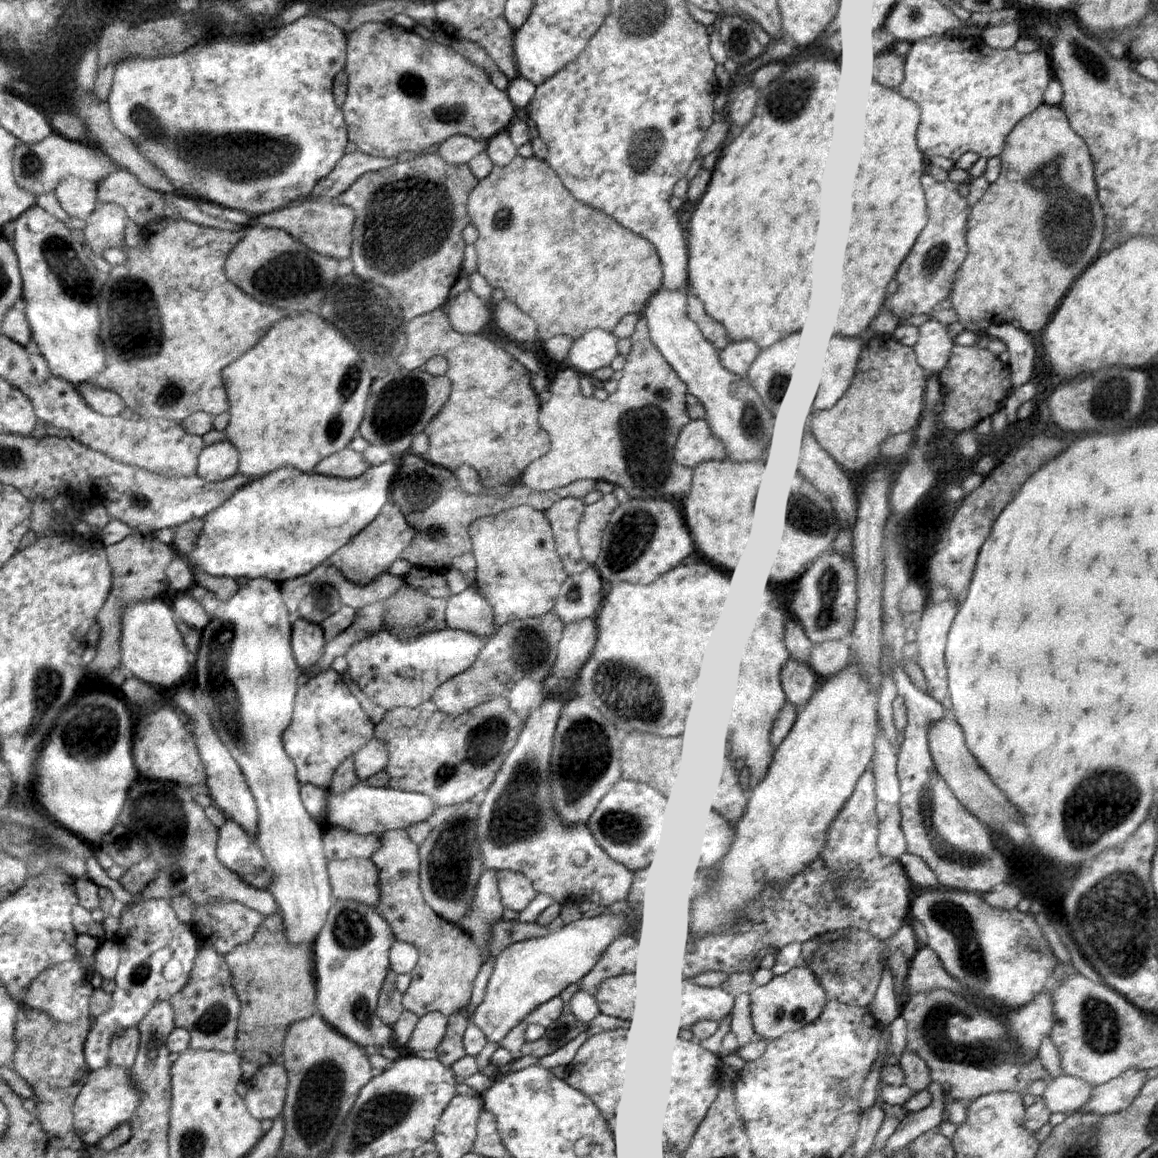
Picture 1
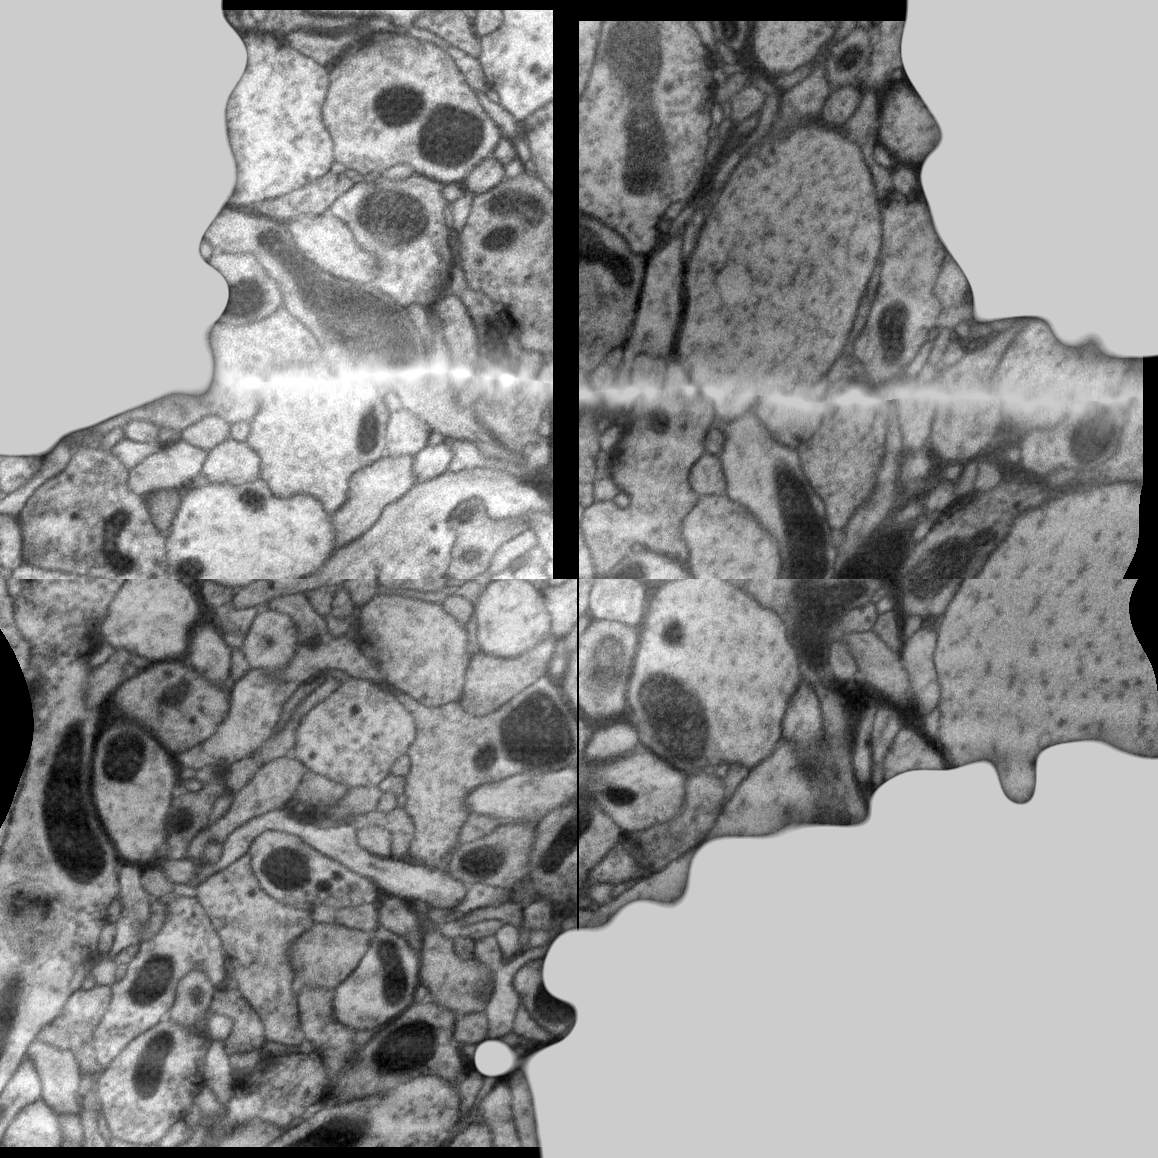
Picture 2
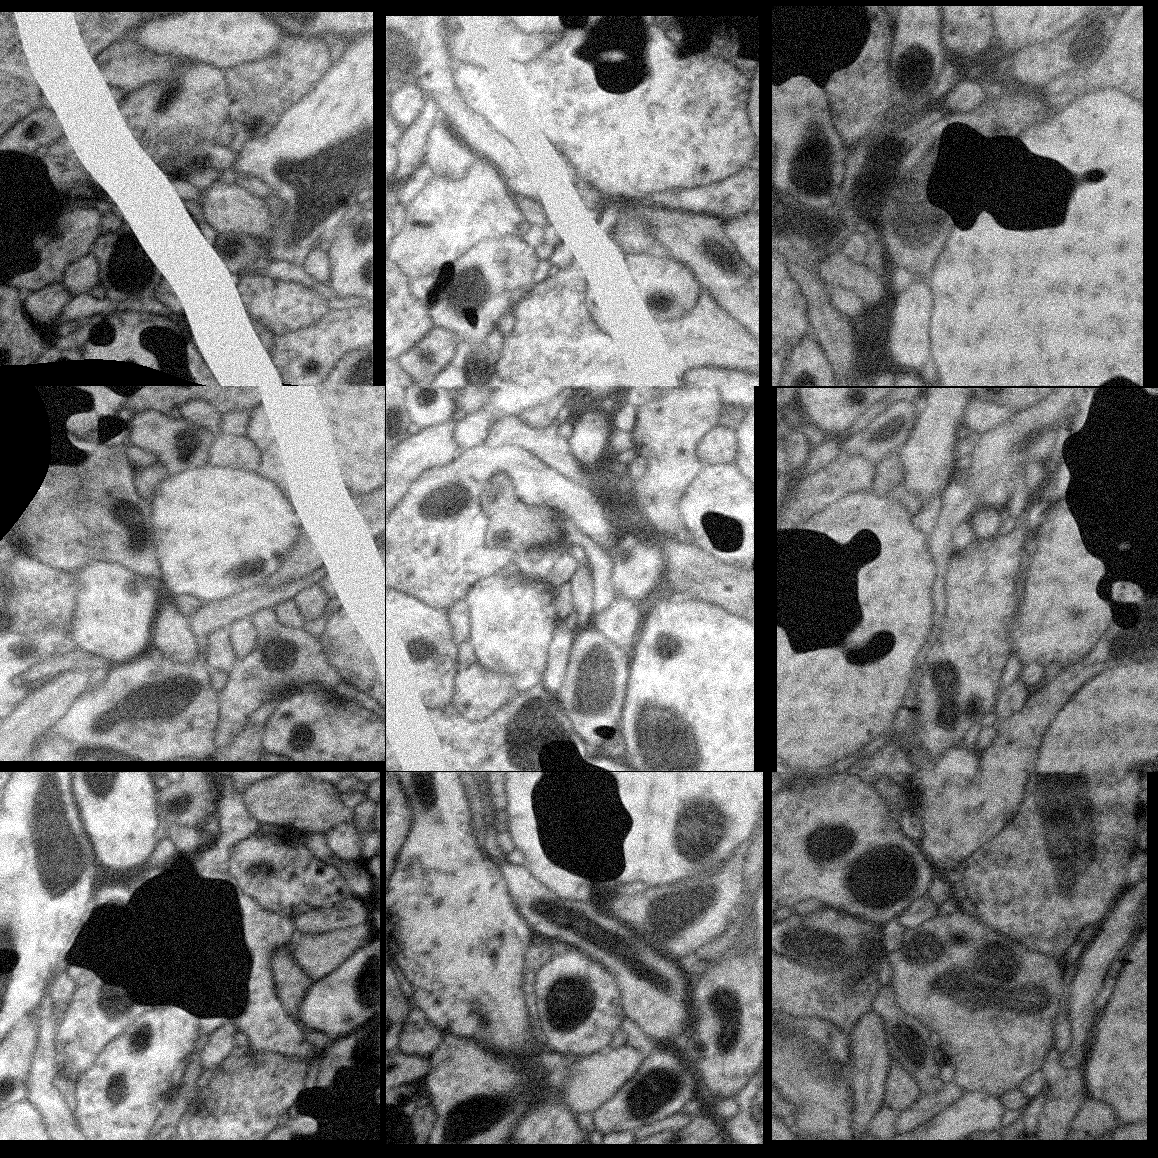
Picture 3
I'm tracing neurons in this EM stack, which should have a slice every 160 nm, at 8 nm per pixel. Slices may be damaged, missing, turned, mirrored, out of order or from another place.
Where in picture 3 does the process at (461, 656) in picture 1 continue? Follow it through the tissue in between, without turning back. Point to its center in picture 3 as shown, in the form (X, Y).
(410, 643)

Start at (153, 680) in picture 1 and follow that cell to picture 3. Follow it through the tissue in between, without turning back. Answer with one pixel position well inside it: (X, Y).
(114, 620)

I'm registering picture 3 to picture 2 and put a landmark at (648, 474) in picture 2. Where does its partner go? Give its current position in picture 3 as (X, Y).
(655, 442)

